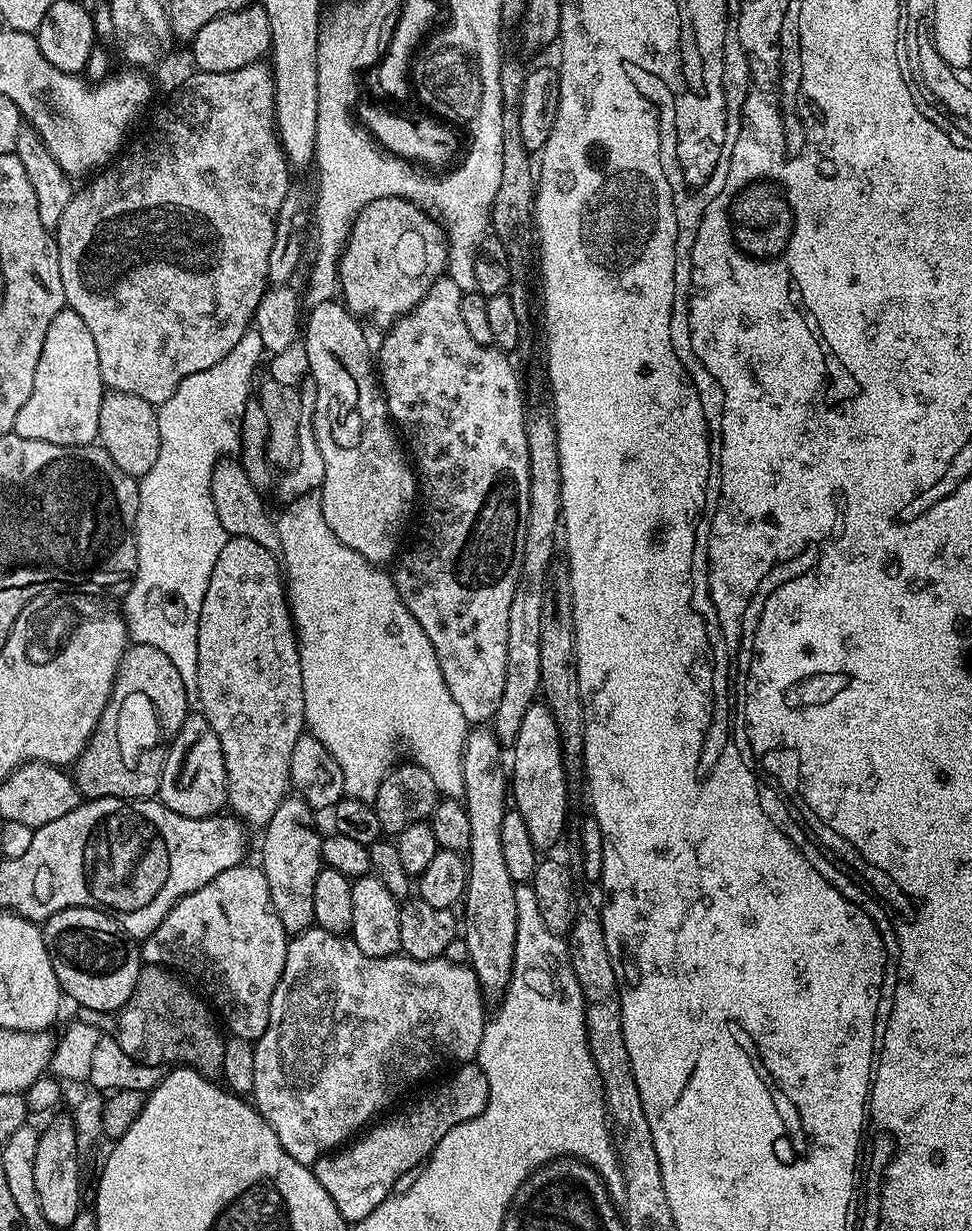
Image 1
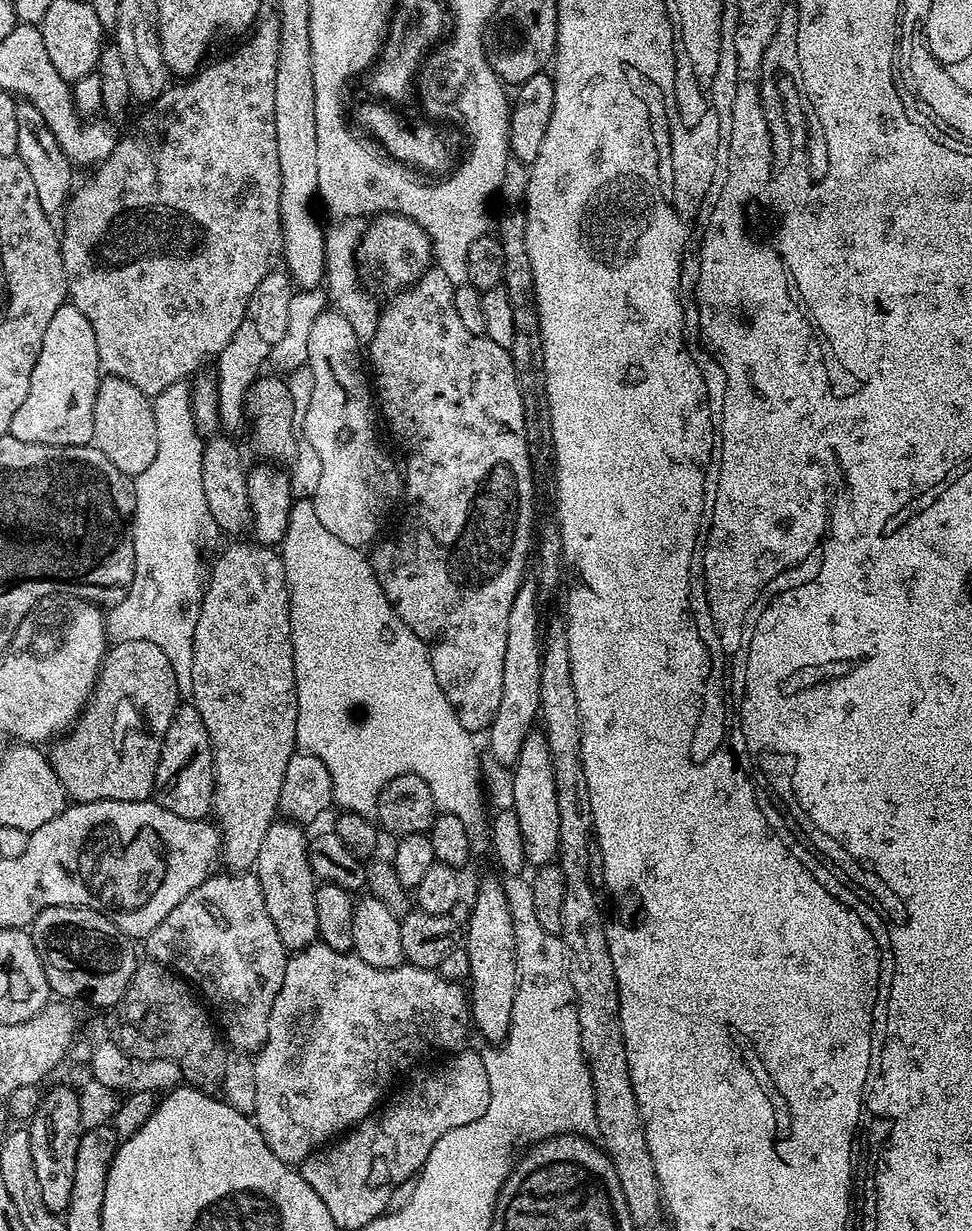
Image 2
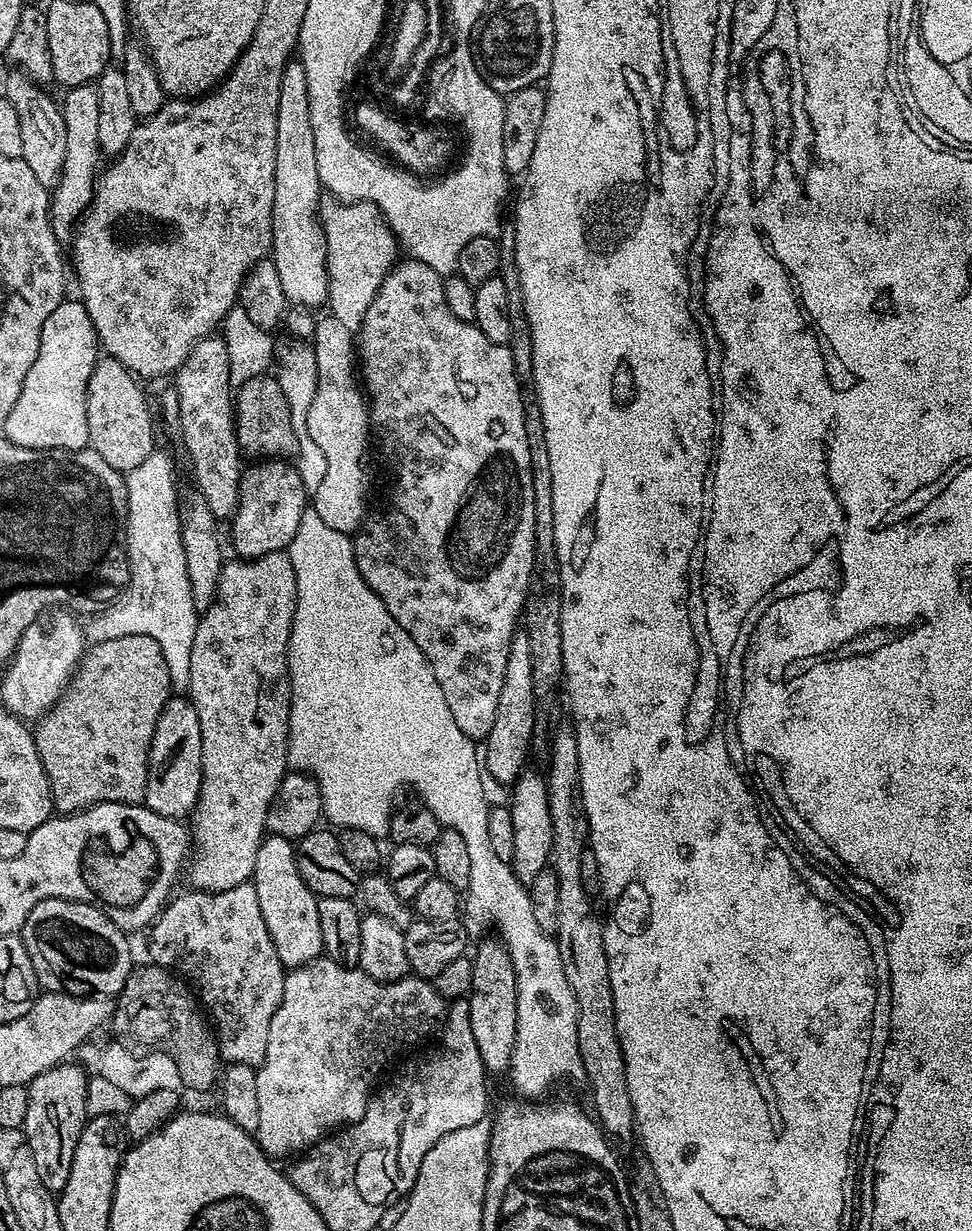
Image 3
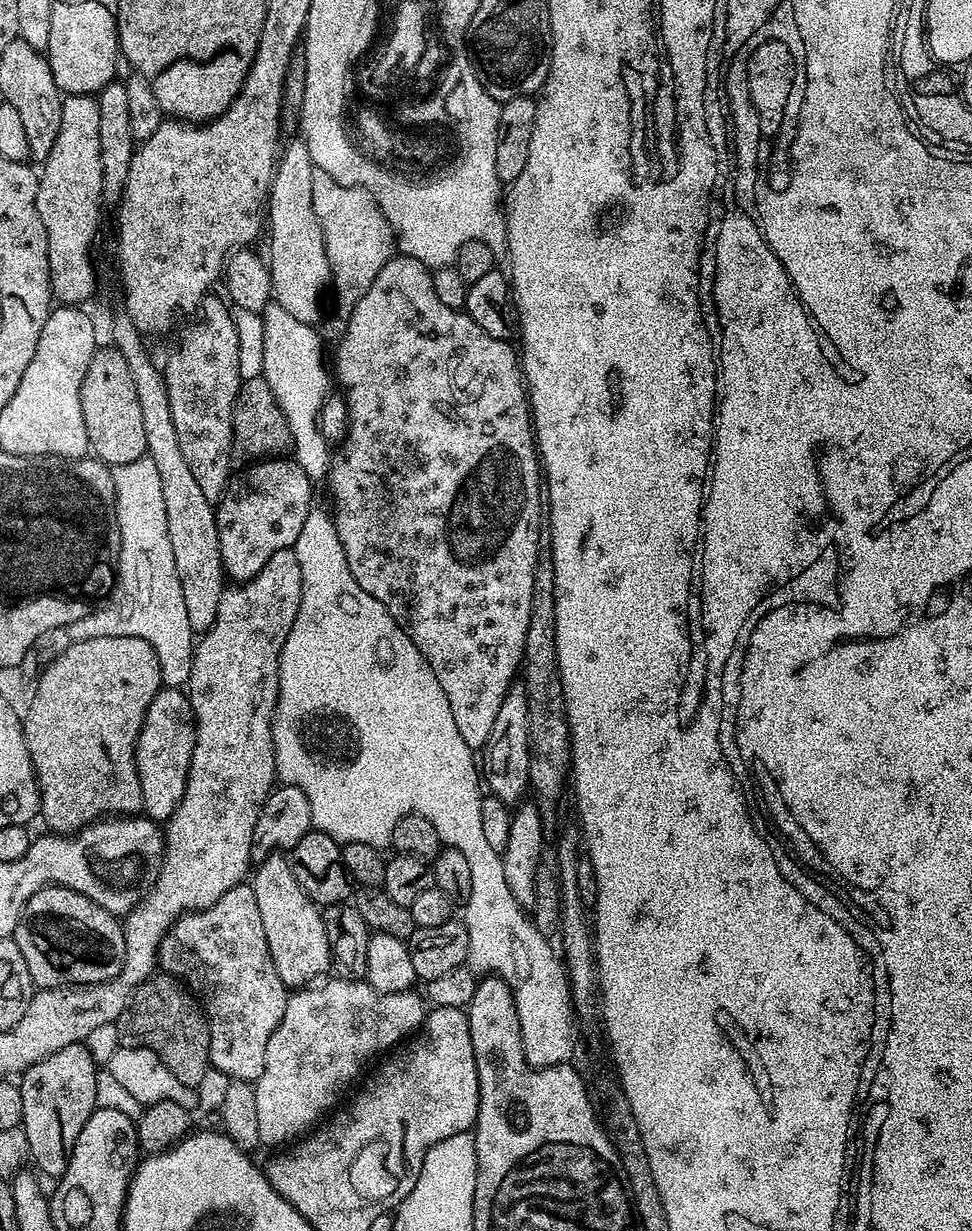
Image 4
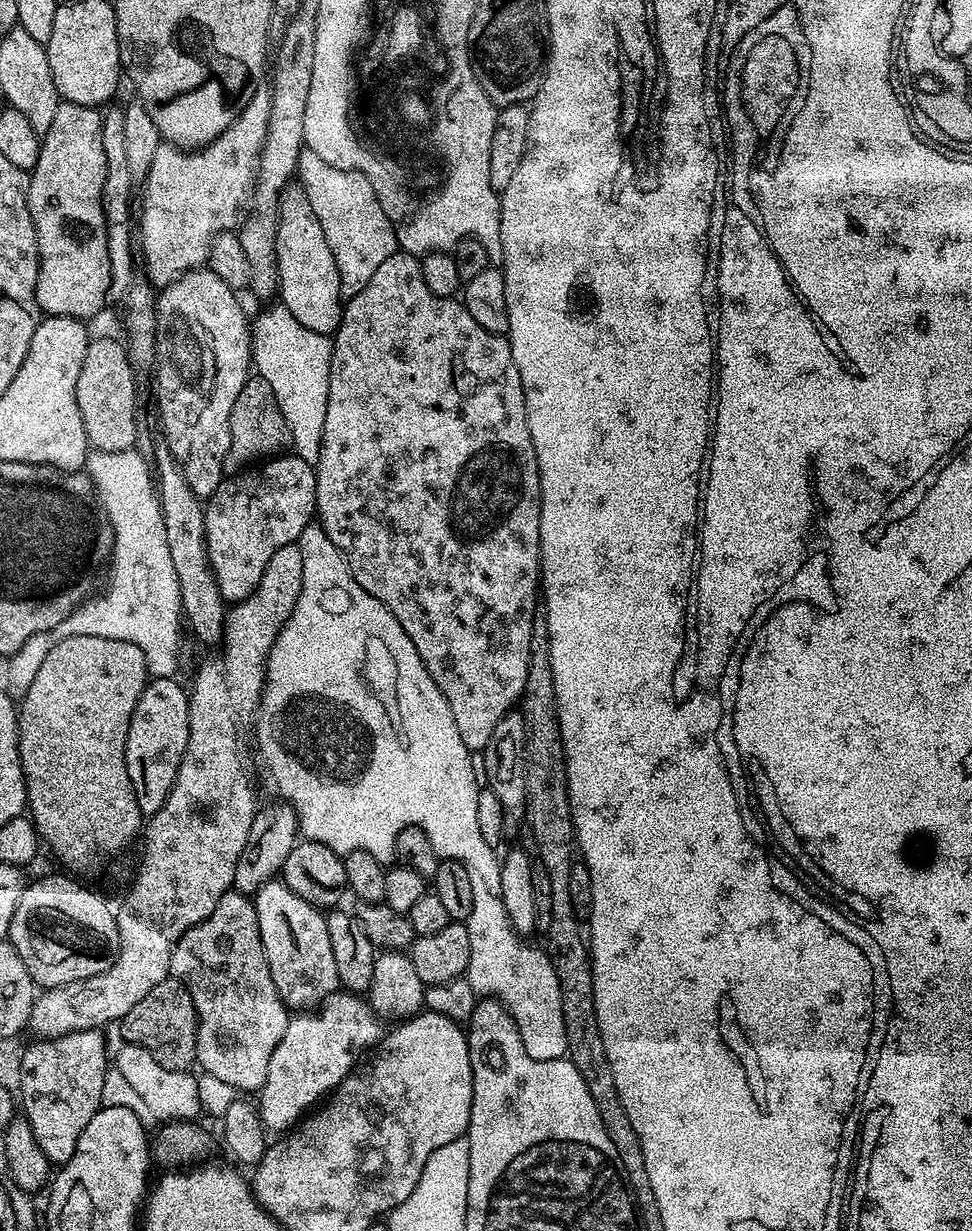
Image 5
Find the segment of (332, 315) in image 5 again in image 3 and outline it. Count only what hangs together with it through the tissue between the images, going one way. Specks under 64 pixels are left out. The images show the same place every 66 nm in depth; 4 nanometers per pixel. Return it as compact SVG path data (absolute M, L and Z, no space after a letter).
M289 62L282 70L282 90L278 94L278 134L276 135L276 157L274 158L274 214L272 215L272 251L270 258L278 270L278 279L282 281L282 294L289 305L297 309L316 310L316 307L328 303L328 275L326 274L326 238L320 225L320 202L322 189L318 178L318 158L314 154L314 128L310 126L310 98L306 94L306 70L299 62Z

